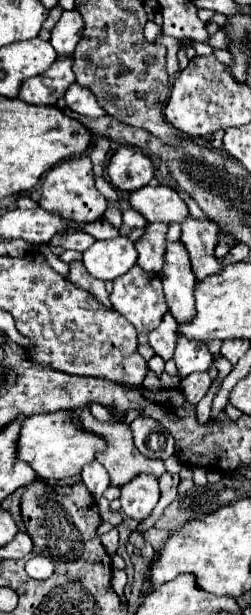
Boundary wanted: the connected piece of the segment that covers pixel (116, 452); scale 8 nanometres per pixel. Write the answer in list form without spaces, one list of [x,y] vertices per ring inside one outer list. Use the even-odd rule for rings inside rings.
[[[74,410],[74,416],[82,420],[82,426],[88,430],[88,432],[94,432],[94,434],[100,434],[106,442],[108,442],[108,448],[106,452],[100,452],[96,456],[96,460],[108,470],[110,474],[110,484],[112,486],[118,486],[122,488],[122,484],[128,484],[130,480],[134,480],[134,476],[140,476],[140,474],[154,474],[154,476],[162,476],[166,472],[164,468],[164,462],[162,460],[150,460],[146,456],[142,456],[136,448],[134,448],[134,442],[132,442],[132,432],[126,424],[106,424],[106,422],[98,422],[90,410]]]

